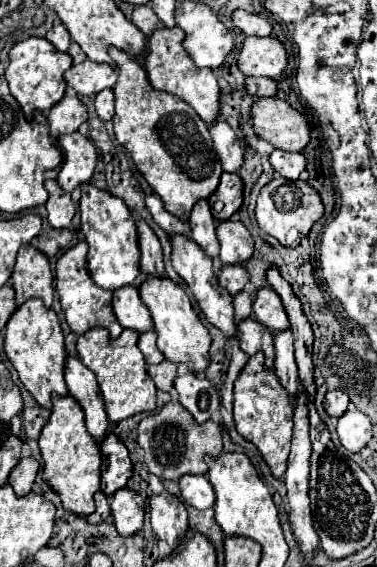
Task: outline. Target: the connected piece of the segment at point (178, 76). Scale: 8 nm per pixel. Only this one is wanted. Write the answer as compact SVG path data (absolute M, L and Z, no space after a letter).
M165 27L165 29L157 29L151 37L149 37L149 55L145 59L145 69L149 75L149 81L153 85L153 89L157 91L167 91L171 95L177 95L179 99L187 101L197 115L207 123L215 123L219 117L219 85L215 79L215 73L209 69L197 69L195 63L191 61L191 57L187 55L187 51L183 49L183 39L185 33L179 27Z

